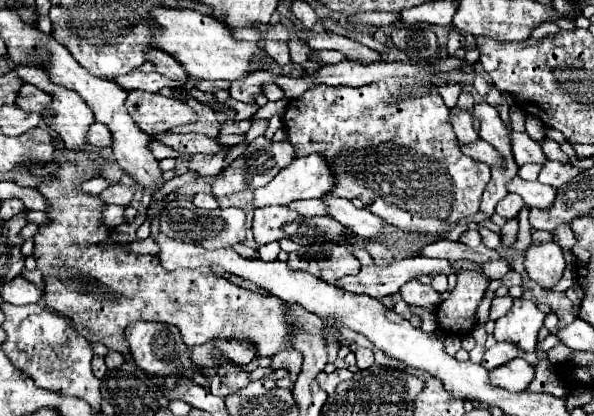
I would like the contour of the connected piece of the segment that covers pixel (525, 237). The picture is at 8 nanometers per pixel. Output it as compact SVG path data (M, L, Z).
M524 206L518 214L519 229L517 240L513 244L513 247L518 251L526 250L532 243L532 227L529 222L529 210L527 206Z

